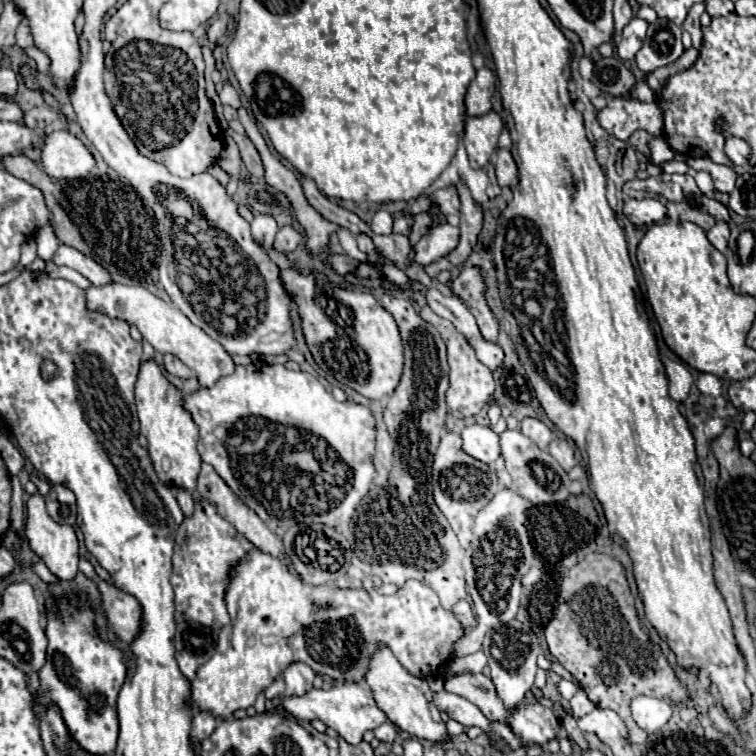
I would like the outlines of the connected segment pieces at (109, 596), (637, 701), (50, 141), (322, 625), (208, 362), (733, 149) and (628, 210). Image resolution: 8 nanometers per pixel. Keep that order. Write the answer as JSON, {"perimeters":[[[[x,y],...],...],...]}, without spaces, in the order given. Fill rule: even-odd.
{"perimeters":[[[[81,556],[78,567],[81,572],[98,585],[98,590],[102,594],[102,610],[104,610],[104,616],[106,616],[106,622],[108,622],[108,630],[118,640],[130,644],[140,632],[142,612],[140,612],[138,600],[132,598],[130,594],[120,592],[112,584],[104,582],[96,574],[93,565]]],[[[636,696],[630,708],[636,724],[644,728],[648,734],[660,730],[672,716],[672,706],[666,700],[658,700],[650,696]]],[[[70,132],[46,134],[40,150],[40,168],[52,178],[82,178],[94,168],[90,150]]],[[[250,550],[246,560],[238,560],[230,570],[230,580],[226,588],[226,606],[230,614],[230,624],[222,626],[218,632],[216,654],[198,668],[196,678],[190,682],[190,706],[200,712],[210,712],[218,720],[230,718],[236,710],[248,708],[254,704],[256,696],[266,690],[272,680],[282,674],[282,670],[298,660],[308,664],[314,672],[326,674],[330,678],[362,682],[368,666],[368,658],[380,644],[392,648],[398,662],[414,676],[426,678],[432,670],[438,670],[452,656],[454,642],[464,634],[462,624],[454,618],[450,610],[444,610],[438,602],[434,590],[424,586],[418,580],[408,580],[392,596],[382,596],[374,588],[372,590],[356,590],[351,588],[335,588],[335,580],[328,584],[312,586],[290,572],[280,560],[260,552]],[[324,604],[332,604],[330,610],[322,610]]],[[[118,282],[90,286],[86,290],[86,308],[106,312],[106,316],[110,318],[118,318],[128,322],[128,326],[136,326],[144,340],[150,342],[156,352],[170,352],[180,358],[190,370],[194,370],[200,386],[212,386],[220,376],[234,372],[234,362],[230,354],[216,340],[212,340],[202,328],[194,326],[176,306],[164,302],[142,286],[126,286]]],[[[728,138],[726,140],[726,154],[736,166],[742,166],[742,164],[748,162],[750,146],[744,140],[740,140],[740,138]]],[[[644,198],[644,200],[626,200],[624,216],[636,226],[650,226],[662,222],[666,218],[666,208],[660,200]]]]}

